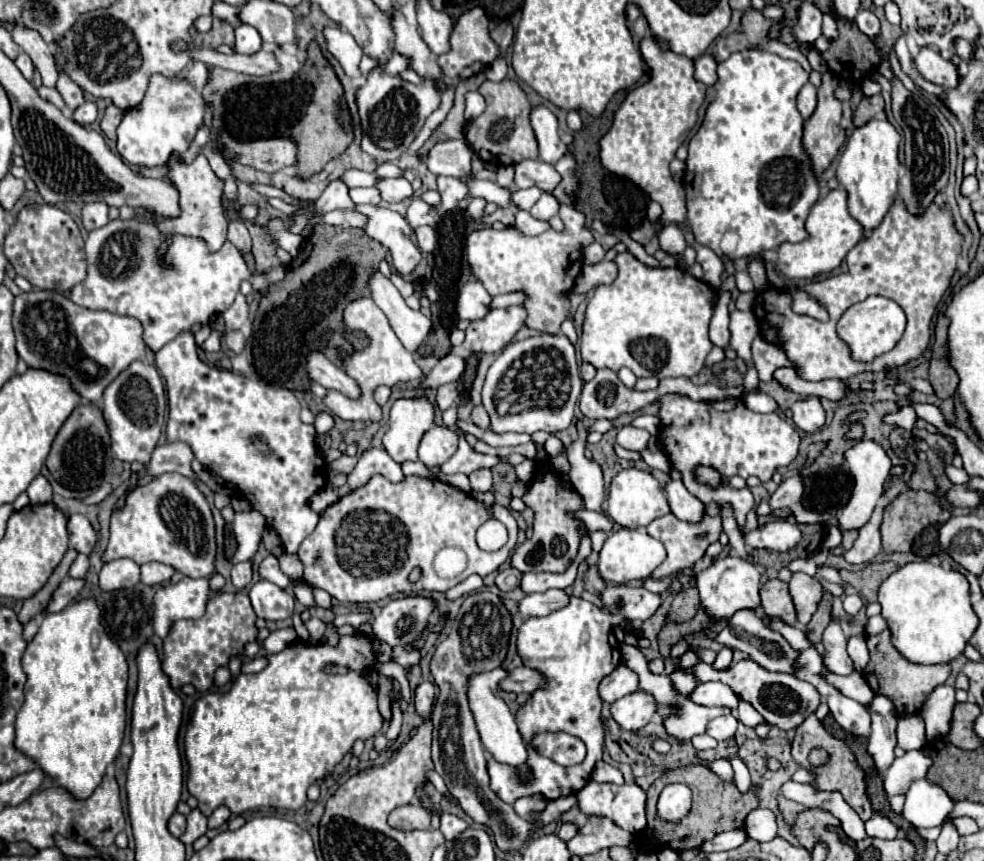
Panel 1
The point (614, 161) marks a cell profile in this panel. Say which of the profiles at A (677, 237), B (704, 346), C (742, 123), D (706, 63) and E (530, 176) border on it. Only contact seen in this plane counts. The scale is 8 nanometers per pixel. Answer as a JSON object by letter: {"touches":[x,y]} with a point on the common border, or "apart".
{"A":{"touches":[678,226]},"B":{"touches":[708,285]},"C":{"touches":[690,225]},"D":{"touches":[693,76]},"E":"apart"}

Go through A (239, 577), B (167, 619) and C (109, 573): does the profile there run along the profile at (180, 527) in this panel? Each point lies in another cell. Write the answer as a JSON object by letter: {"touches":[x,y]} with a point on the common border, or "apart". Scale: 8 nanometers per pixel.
{"A":"apart","B":{"touches":[195,578]},"C":{"touches":[123,558]}}

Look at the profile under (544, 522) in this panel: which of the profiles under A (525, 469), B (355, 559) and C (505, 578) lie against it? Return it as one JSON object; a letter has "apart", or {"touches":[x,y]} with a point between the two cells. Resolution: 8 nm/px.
{"A":{"touches":[535,474]},"B":{"touches":[511,552]},"C":{"touches":[516,569]}}

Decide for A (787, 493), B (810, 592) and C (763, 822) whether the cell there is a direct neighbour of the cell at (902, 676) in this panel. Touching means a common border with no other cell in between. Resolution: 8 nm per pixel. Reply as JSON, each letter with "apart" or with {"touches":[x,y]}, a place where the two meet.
{"A":"apart","B":"apart","C":"apart"}

